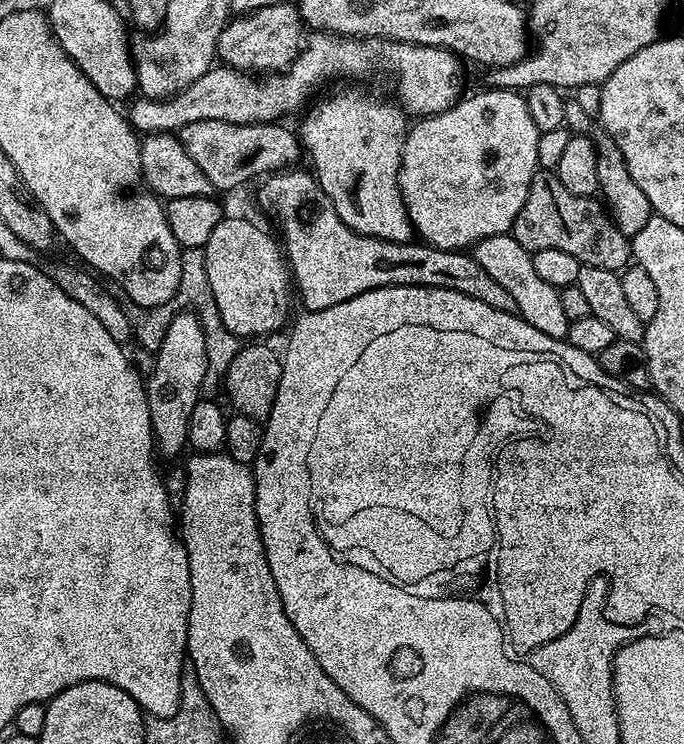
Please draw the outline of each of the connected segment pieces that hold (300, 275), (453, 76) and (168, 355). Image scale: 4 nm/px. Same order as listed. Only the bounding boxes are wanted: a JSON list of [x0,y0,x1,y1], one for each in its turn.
[[260,170,513,310],[126,32,464,134],[146,310,208,456]]

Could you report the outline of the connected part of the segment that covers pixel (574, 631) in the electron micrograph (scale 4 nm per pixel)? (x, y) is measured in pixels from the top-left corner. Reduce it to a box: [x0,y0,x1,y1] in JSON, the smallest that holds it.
[530,598,634,718]

